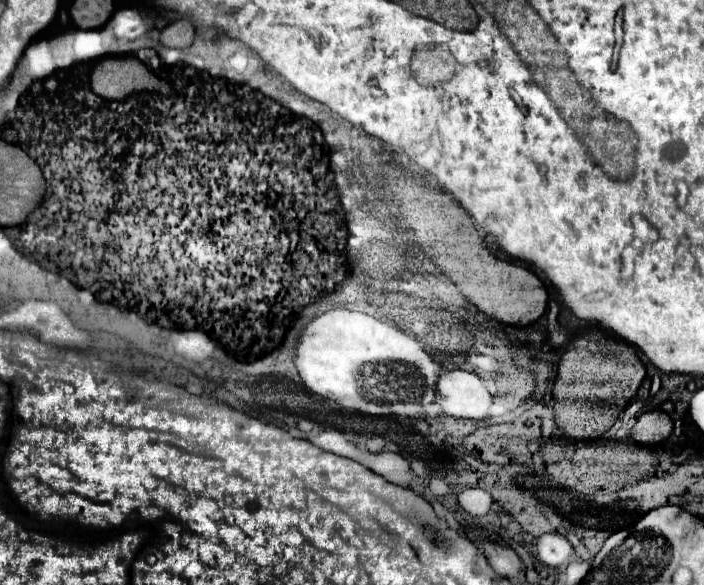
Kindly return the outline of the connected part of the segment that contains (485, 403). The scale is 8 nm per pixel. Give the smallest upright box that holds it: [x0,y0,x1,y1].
[436,370,494,420]

